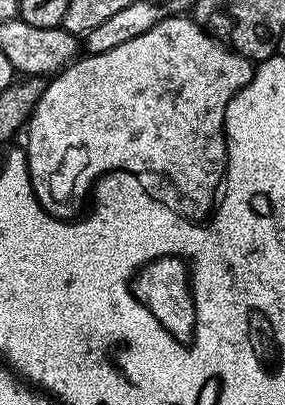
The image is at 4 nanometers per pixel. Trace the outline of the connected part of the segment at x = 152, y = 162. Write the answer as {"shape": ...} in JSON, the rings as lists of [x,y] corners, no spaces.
{"shape":[[[189,16],[162,17],[151,32],[127,40],[111,52],[78,57],[44,83],[41,98],[27,122],[29,139],[23,149],[35,196],[56,218],[69,220],[74,217],[69,206],[86,205],[101,175],[126,170],[138,176],[162,174],[195,209],[212,207],[225,177],[227,104],[253,78],[254,69],[254,63],[202,30]]]}

